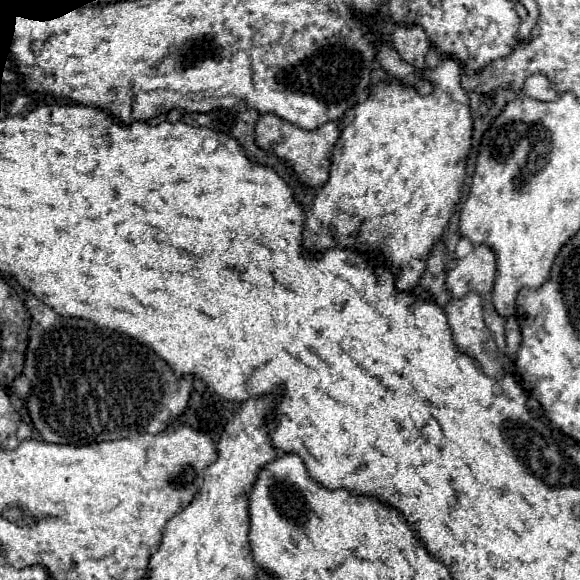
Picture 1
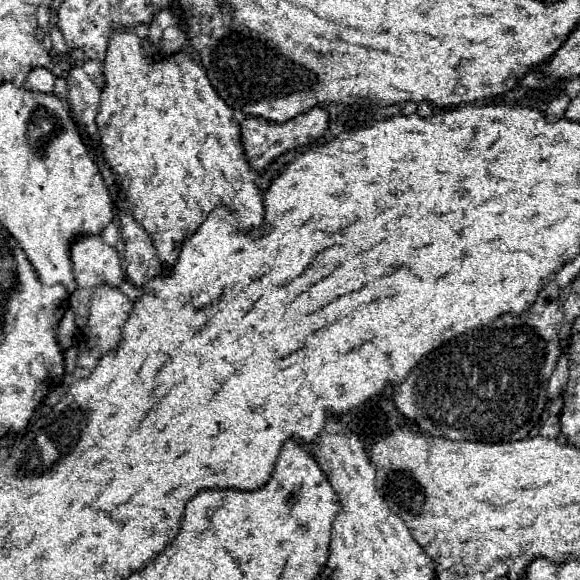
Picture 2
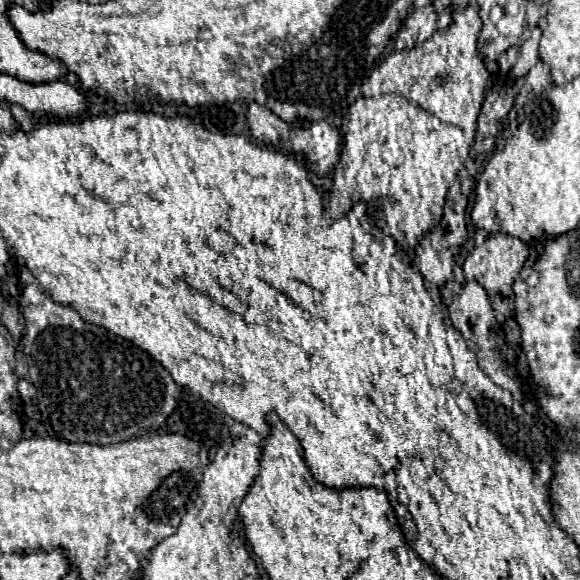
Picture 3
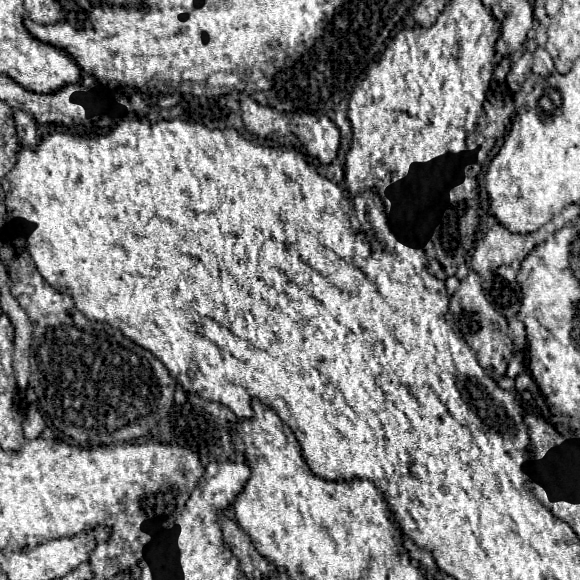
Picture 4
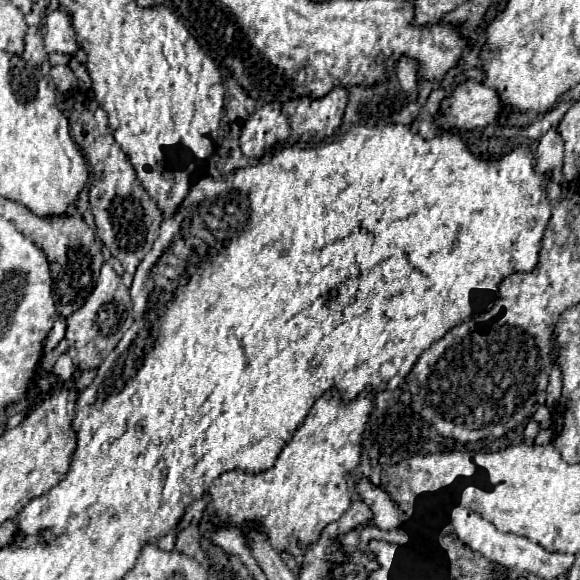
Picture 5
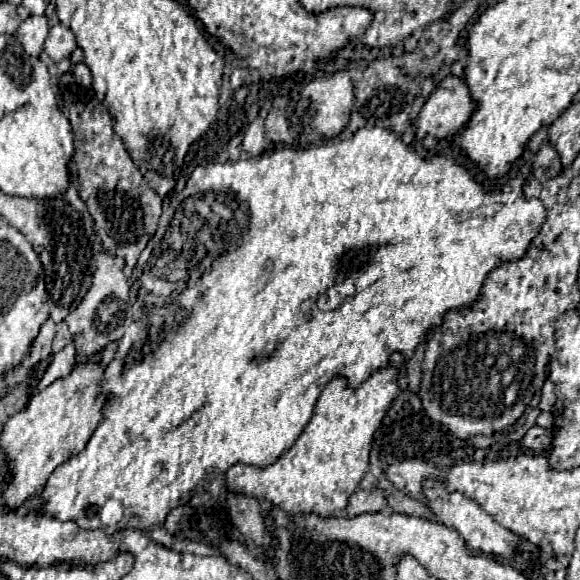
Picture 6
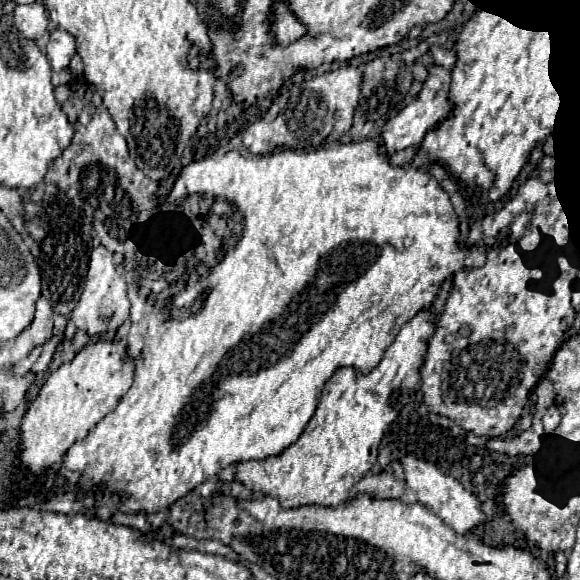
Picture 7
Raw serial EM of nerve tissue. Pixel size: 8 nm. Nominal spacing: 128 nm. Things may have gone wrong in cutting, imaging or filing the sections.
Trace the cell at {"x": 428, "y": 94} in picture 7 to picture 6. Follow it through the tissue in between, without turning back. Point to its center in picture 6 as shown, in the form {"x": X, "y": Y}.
{"x": 445, "y": 112}

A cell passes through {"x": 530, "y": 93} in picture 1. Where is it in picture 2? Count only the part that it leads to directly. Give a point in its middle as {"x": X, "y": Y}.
{"x": 41, "y": 80}

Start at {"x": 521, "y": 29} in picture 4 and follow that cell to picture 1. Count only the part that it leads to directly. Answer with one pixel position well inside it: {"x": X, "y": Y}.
{"x": 460, "y": 2}

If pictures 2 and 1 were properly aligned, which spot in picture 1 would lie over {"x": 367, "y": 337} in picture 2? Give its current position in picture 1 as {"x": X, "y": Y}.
{"x": 212, "y": 337}

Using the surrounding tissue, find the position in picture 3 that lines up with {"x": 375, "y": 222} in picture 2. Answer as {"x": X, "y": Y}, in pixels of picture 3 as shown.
{"x": 204, "y": 222}

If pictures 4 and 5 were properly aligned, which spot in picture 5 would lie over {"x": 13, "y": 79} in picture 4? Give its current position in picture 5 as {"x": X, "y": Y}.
{"x": 566, "y": 79}

